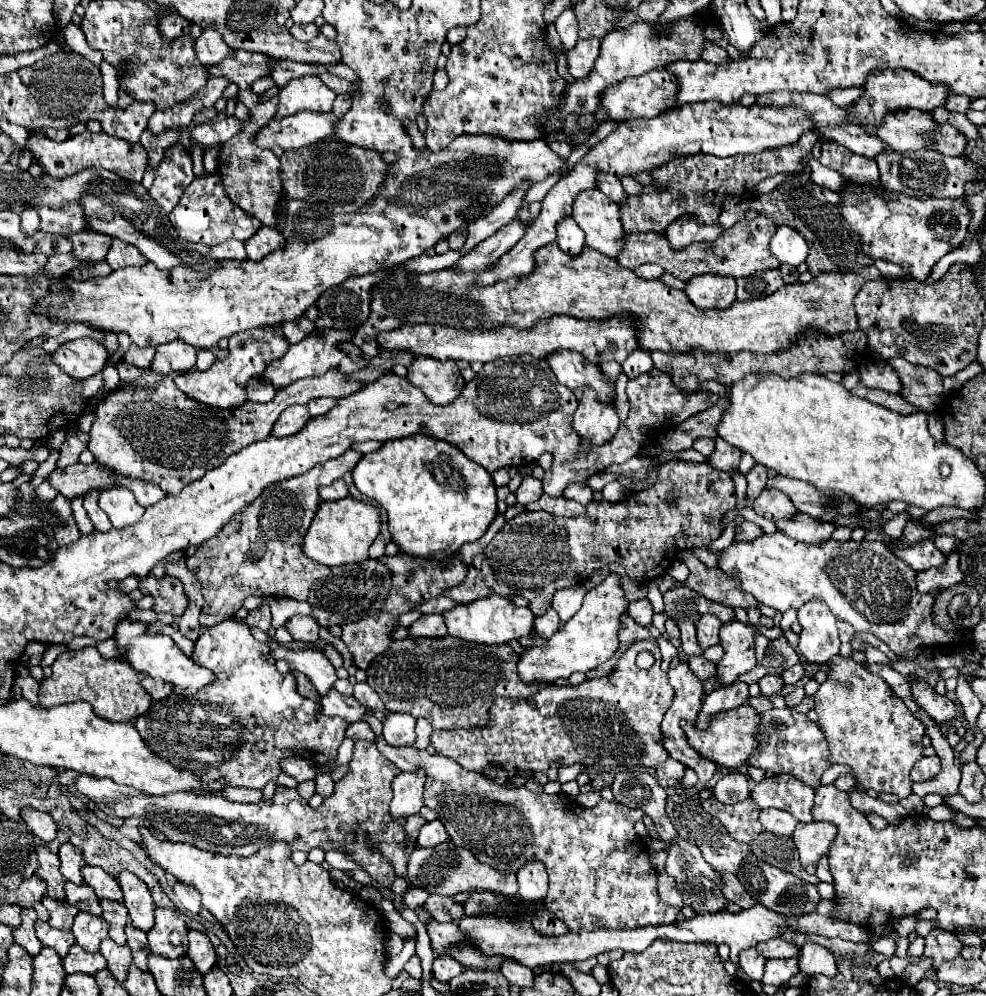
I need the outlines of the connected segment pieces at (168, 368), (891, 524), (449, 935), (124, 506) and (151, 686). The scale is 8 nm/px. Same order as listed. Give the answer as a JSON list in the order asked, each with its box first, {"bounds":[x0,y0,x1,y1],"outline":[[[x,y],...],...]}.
[{"bounds":[152,341,196,375],"outline":[[[170,341],[156,347],[156,355],[152,361],[152,371],[158,375],[166,375],[172,371],[186,373],[194,369],[196,349],[184,341]]]},{"bounds":[882,513,914,539],"outline":[[[900,513],[900,515],[892,517],[890,521],[886,521],[882,525],[882,529],[884,529],[884,533],[886,533],[888,539],[900,539],[902,537],[902,531],[904,531],[904,527],[906,527],[908,521],[914,521],[914,517],[910,517],[908,513]]]},{"bounds":[428,923,506,969],"outline":[[[428,923],[428,935],[432,941],[432,947],[438,955],[450,955],[456,961],[476,967],[476,969],[500,969],[506,957],[502,955],[484,955],[480,949],[476,949],[474,943],[468,943],[464,937],[464,931],[458,927],[458,923]]]},{"bounds":[98,487,144,529],"outline":[[[124,487],[104,489],[100,493],[98,505],[110,517],[112,527],[116,527],[116,529],[134,525],[144,515],[144,507],[136,503],[134,493],[130,489],[124,489]]]},{"bounds":[142,677,172,701],"outline":[[[146,677],[146,679],[142,679],[142,687],[152,695],[154,701],[160,701],[160,699],[164,699],[164,697],[168,697],[172,693],[172,687],[168,683],[164,683],[162,679]]]}]

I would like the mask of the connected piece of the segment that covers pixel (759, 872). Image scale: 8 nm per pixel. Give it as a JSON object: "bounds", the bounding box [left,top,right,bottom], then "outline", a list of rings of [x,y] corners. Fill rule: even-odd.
{"bounds":[736,855,822,917],"outline":[[[746,855],[744,857],[736,877],[744,885],[744,889],[748,889],[748,893],[752,893],[752,897],[756,897],[756,901],[760,905],[764,905],[766,909],[772,909],[774,913],[786,915],[786,917],[800,917],[804,913],[814,913],[816,905],[822,899],[814,885],[808,885],[808,883],[800,881],[798,877],[794,877],[792,873],[782,871],[778,867],[772,867],[772,865],[764,863],[764,861],[760,861],[754,855]]]}

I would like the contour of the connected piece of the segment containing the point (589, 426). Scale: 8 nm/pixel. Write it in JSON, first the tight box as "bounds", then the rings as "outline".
{"bounds":[572,389,618,453],"outline":[[[585,389],[572,421],[574,431],[580,435],[580,453],[588,453],[594,445],[608,443],[616,435],[618,425],[616,409],[602,405],[592,389]]]}

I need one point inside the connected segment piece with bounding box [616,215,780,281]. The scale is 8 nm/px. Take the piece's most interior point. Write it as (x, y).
(742, 250)

